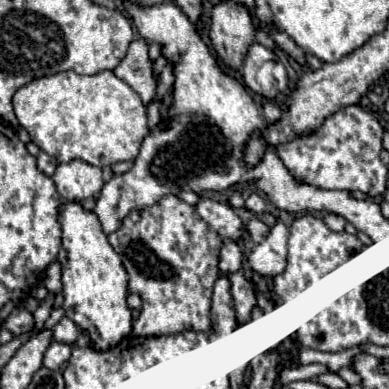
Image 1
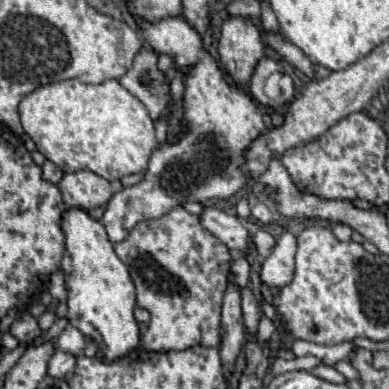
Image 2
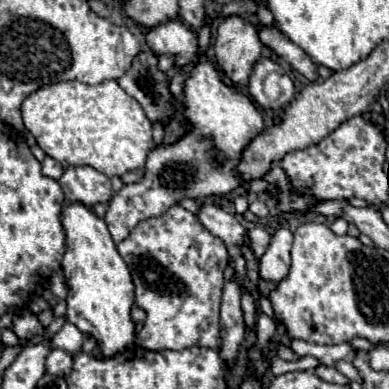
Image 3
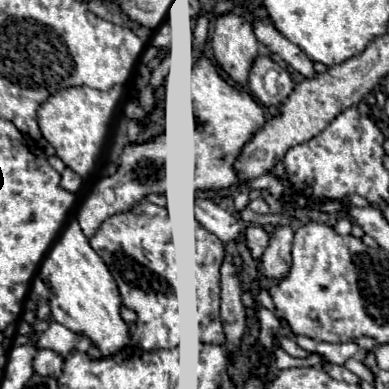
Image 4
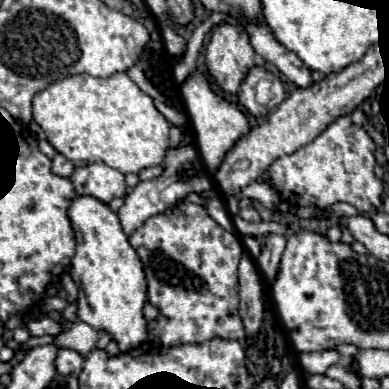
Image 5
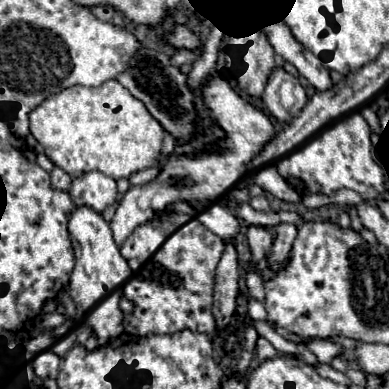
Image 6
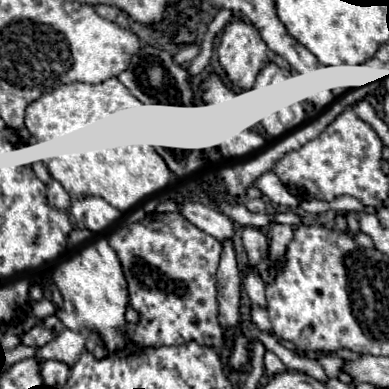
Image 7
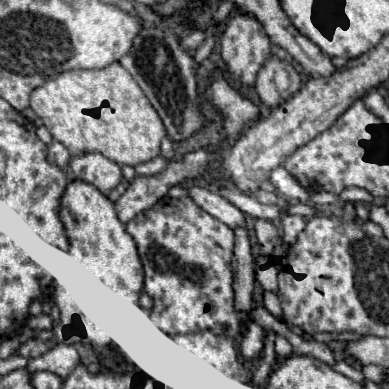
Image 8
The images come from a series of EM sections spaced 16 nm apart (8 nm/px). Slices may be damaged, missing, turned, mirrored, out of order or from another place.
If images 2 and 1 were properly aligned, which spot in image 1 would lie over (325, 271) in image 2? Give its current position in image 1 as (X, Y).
(318, 260)

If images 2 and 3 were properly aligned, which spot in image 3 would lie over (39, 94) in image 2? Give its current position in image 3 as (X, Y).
(41, 94)

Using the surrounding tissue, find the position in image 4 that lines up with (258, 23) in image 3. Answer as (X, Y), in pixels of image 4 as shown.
(254, 20)

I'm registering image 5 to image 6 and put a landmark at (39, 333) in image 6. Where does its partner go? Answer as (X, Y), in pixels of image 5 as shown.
(46, 317)

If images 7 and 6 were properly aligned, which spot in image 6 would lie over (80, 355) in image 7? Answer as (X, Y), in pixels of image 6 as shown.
(72, 347)

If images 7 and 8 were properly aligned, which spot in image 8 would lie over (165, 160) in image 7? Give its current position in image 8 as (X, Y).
(160, 113)

